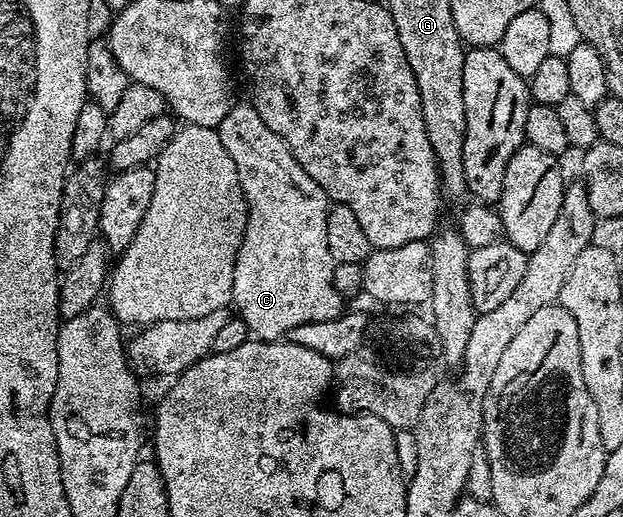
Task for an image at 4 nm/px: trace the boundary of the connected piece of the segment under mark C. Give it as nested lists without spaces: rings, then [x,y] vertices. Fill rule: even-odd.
[[[234,104],[232,111],[224,115],[216,128],[216,136],[224,151],[228,151],[232,163],[236,163],[236,175],[246,200],[246,230],[236,255],[232,305],[238,308],[235,309],[237,316],[257,340],[277,341],[289,335],[292,327],[300,327],[300,323],[320,323],[341,317],[344,312],[344,299],[334,286],[336,262],[332,259],[332,251],[328,251],[328,215],[332,202],[316,179],[296,163],[280,135],[260,119],[253,104],[245,104]]]

